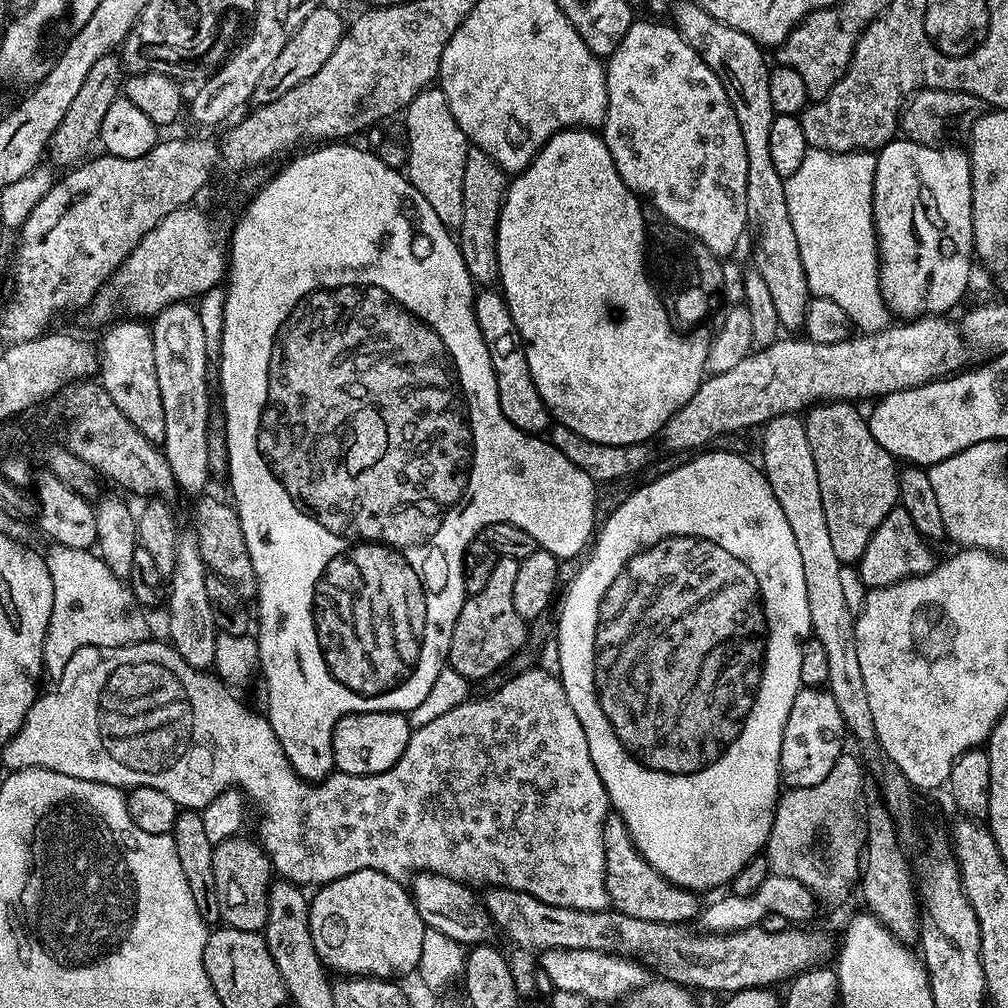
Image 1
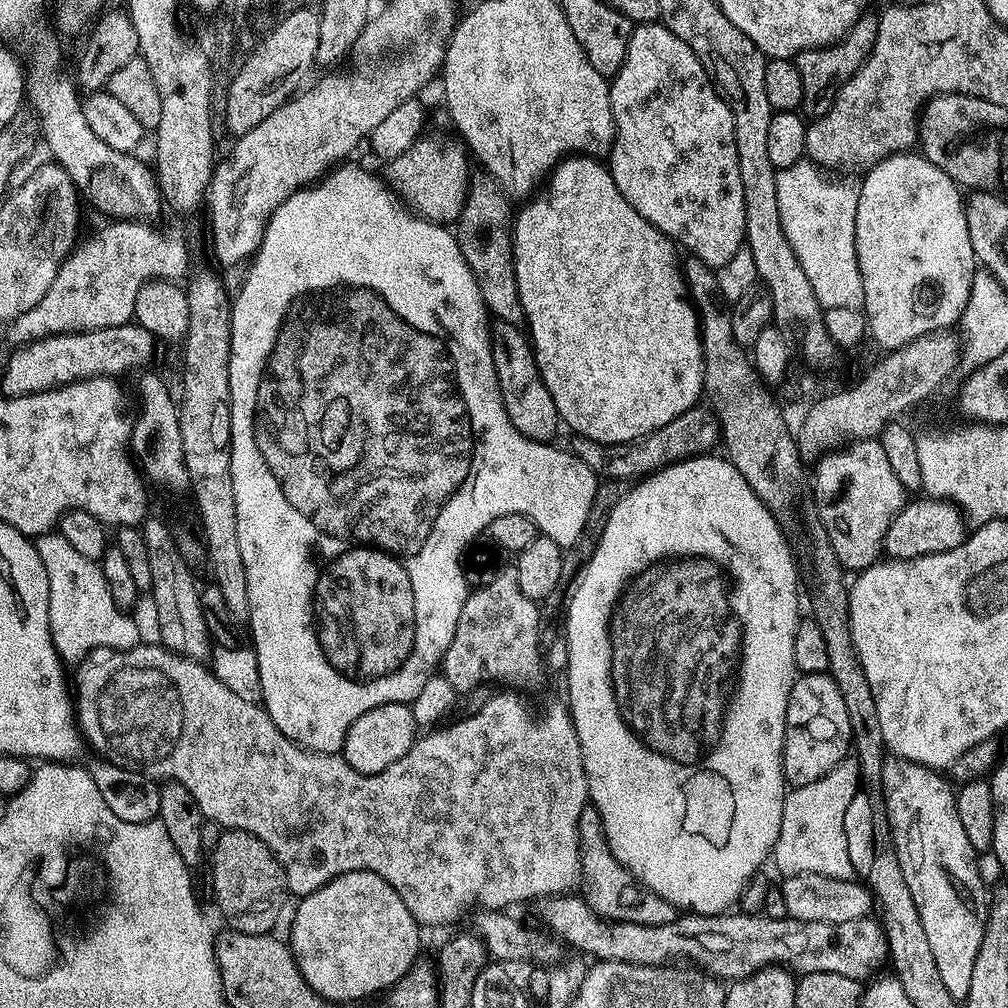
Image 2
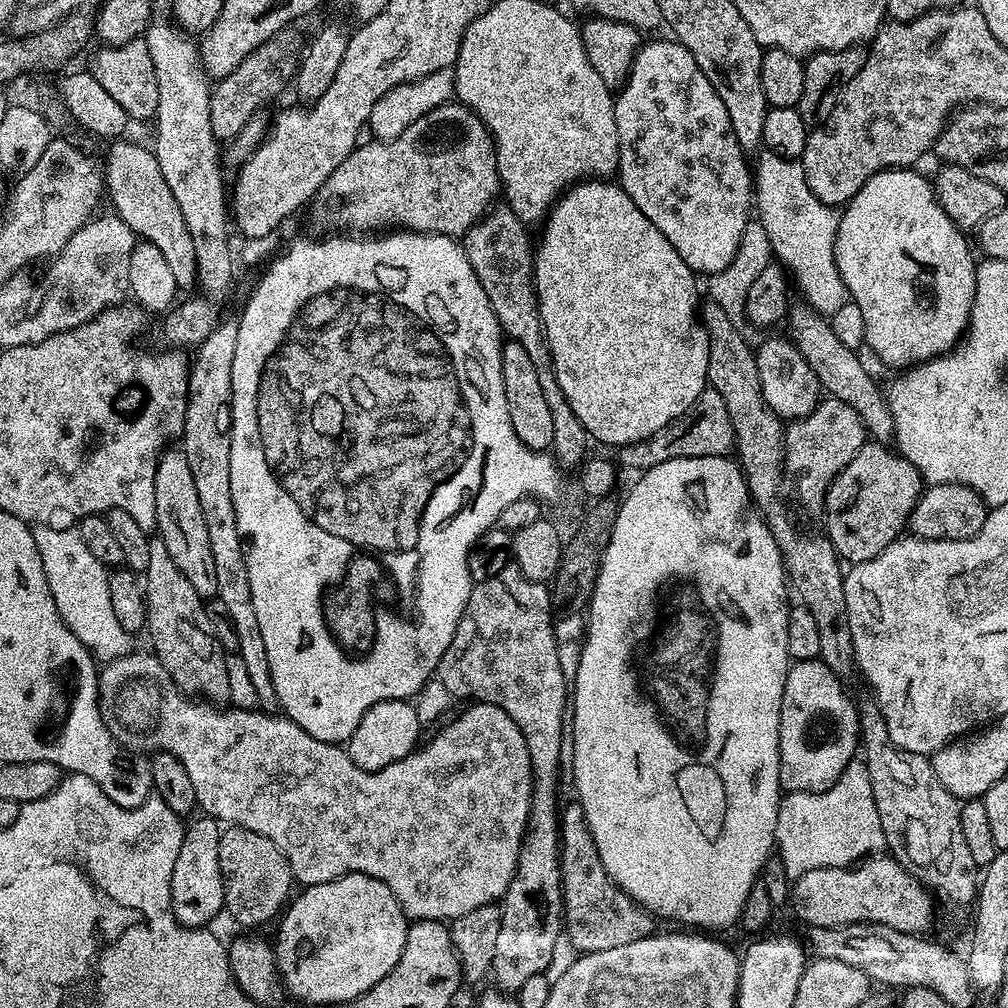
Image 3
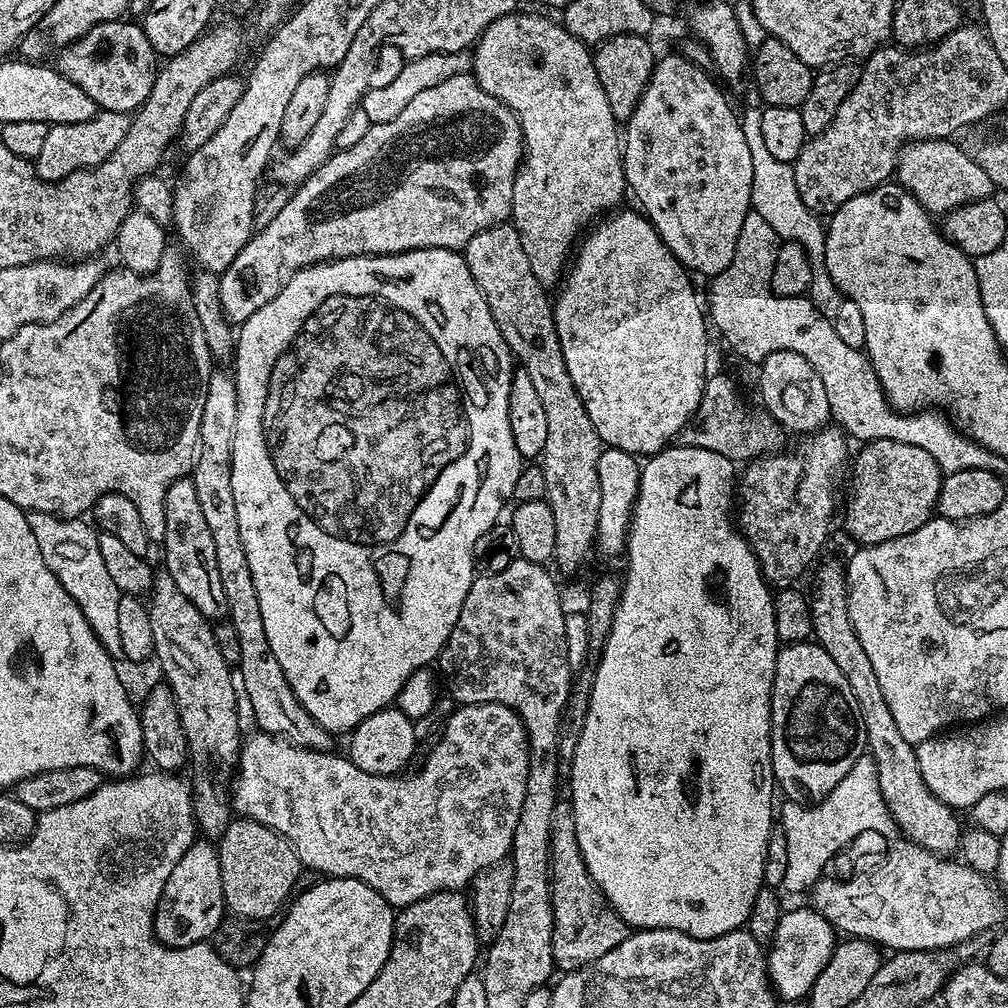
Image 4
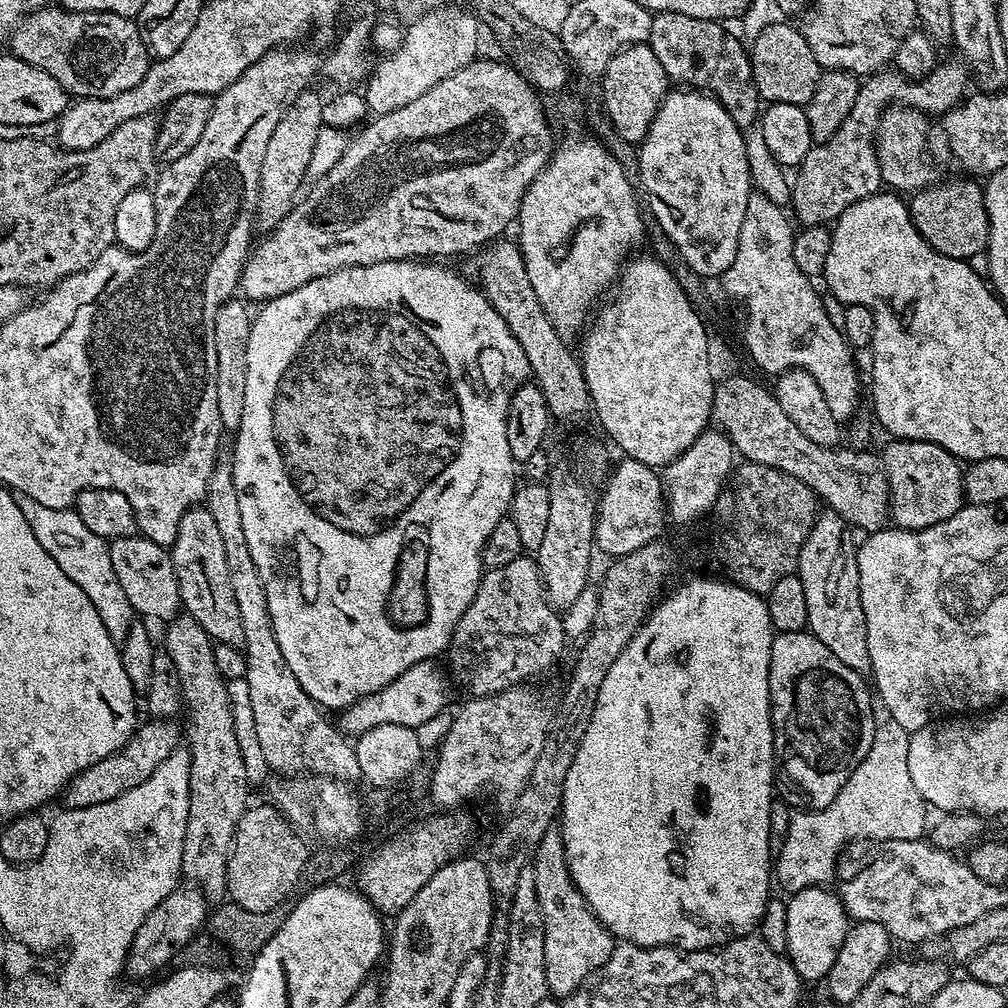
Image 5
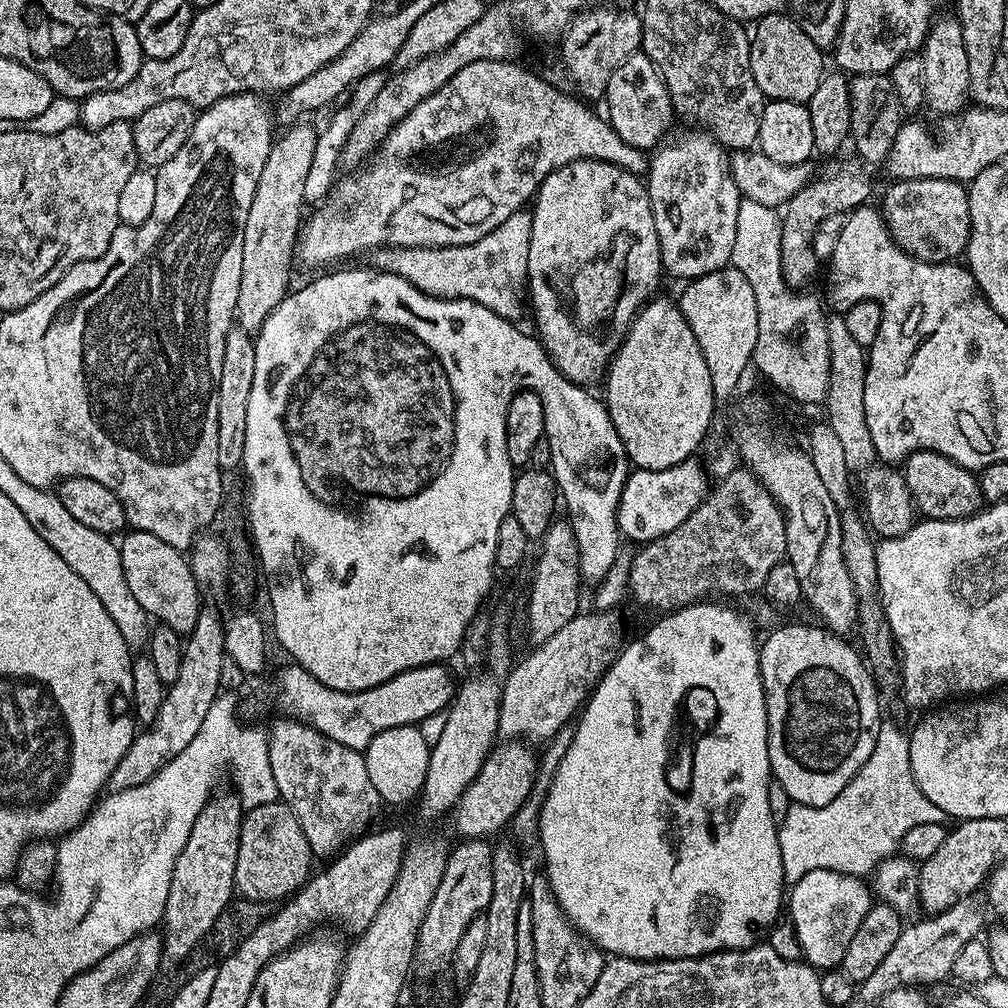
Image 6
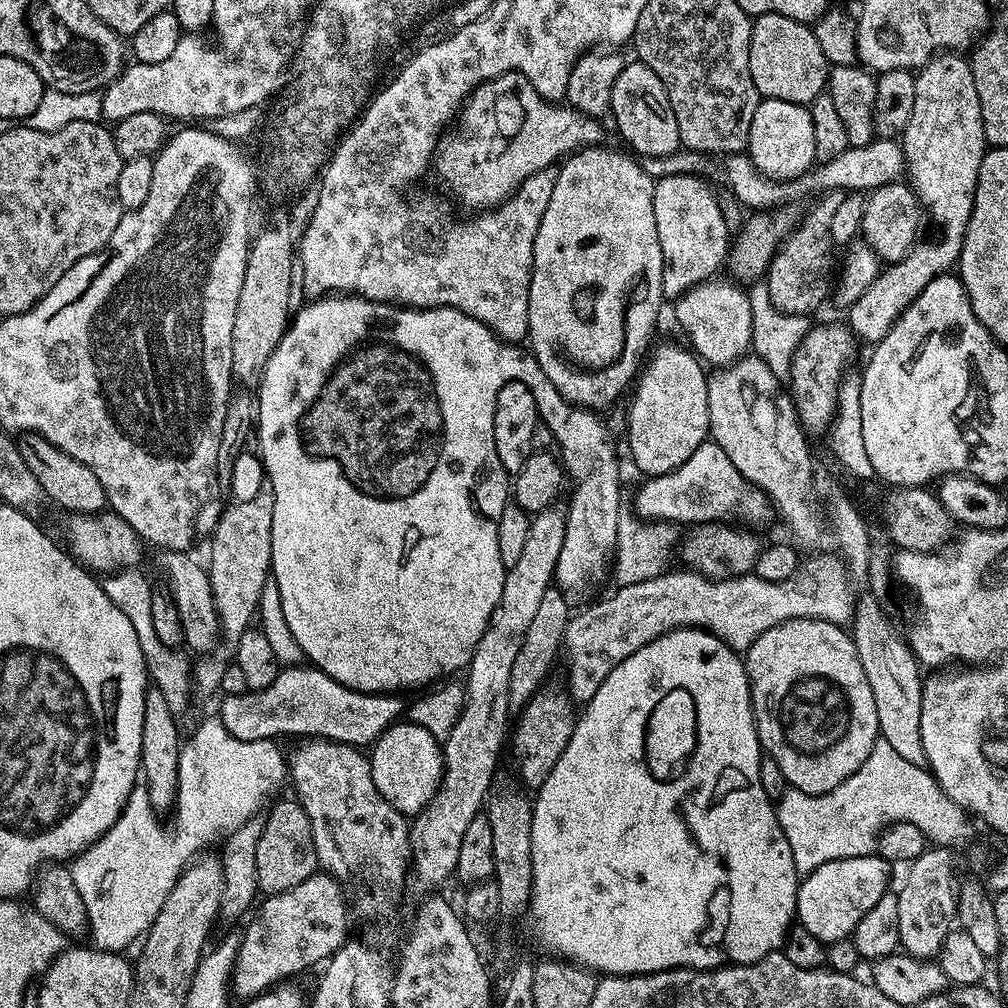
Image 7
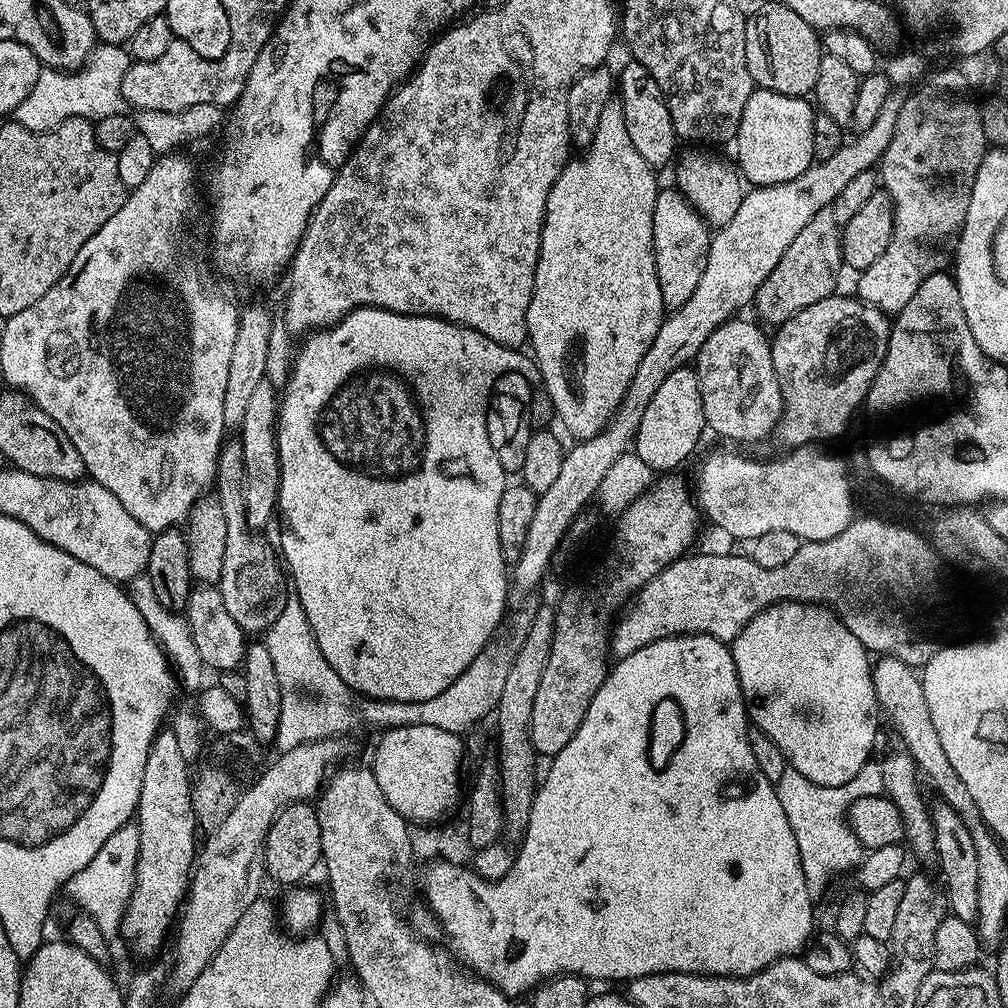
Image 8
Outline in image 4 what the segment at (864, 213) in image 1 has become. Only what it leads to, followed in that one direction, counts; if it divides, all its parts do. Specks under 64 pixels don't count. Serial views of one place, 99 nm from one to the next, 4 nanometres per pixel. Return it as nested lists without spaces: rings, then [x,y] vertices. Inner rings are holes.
[[[759,107],[748,108],[740,116],[742,134],[746,134],[746,146],[750,146],[750,158],[754,158],[754,178],[752,179],[752,207],[751,211],[762,214],[770,226],[774,226],[776,235],[781,241],[789,240],[798,242],[808,251],[808,257],[812,262],[812,281],[807,290],[807,297],[814,307],[819,308],[820,313],[826,319],[832,320],[834,314],[838,314],[838,306],[842,306],[845,297],[840,295],[838,286],[830,278],[830,274],[824,269],[824,234],[825,225],[821,217],[802,202],[798,194],[798,186],[794,182],[794,170],[792,164],[778,162],[766,142],[762,139],[762,111]],[[821,220],[821,224],[820,224]]]

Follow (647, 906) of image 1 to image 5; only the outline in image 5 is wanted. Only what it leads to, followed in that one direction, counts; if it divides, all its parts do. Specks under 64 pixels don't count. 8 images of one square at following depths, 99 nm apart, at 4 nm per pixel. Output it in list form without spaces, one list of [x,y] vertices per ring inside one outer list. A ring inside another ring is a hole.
[[[553,826],[542,834],[542,842],[536,844],[536,850],[532,854],[530,866],[534,870],[534,890],[538,890],[538,906],[542,906],[542,926],[544,927],[544,953],[546,954],[546,986],[553,997],[563,998],[578,990],[594,970],[598,970],[610,958],[610,954],[616,949],[617,941],[612,932],[606,930],[606,926],[592,913],[586,898],[574,886],[570,878],[570,870],[566,862],[566,846],[562,842],[562,834],[559,827]]]

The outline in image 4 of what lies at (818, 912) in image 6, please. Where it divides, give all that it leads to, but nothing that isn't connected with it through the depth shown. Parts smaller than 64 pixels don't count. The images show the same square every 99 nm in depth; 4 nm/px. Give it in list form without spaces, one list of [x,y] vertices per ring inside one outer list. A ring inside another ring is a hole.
[[[805,906],[792,908],[789,912],[787,909],[780,917],[778,930],[766,952],[768,979],[771,980],[777,997],[781,1001],[803,1001],[814,986],[818,974],[822,974],[826,962],[830,962],[837,943],[836,929],[826,918],[822,918],[822,914],[818,914],[815,908]]]

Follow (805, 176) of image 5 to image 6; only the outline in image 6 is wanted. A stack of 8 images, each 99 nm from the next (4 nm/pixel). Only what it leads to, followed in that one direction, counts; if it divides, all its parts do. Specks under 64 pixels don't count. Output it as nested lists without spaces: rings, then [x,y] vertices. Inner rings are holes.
[[[844,160],[832,168],[829,176],[817,175],[794,198],[790,198],[782,208],[782,274],[785,280],[793,288],[800,290],[812,280],[816,272],[818,261],[812,249],[814,230],[818,230],[818,222],[830,218],[830,214],[847,214],[854,208],[869,203],[868,195],[872,192],[872,184],[868,176],[863,172],[865,169],[859,163],[851,164]],[[857,164],[857,165],[856,165]],[[860,168],[861,169],[860,169]]]

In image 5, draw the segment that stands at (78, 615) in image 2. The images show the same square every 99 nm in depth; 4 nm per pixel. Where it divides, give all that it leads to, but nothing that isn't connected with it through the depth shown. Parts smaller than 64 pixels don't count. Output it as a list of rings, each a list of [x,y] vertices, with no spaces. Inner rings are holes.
[[[17,495],[16,501],[22,510],[22,518],[30,522],[38,542],[42,542],[42,550],[46,550],[46,554],[54,558],[58,566],[62,566],[62,574],[66,574],[70,582],[82,586],[86,598],[94,602],[94,610],[98,610],[98,618],[102,618],[102,626],[106,626],[110,638],[114,638],[117,645],[122,643],[126,638],[126,630],[130,630],[134,623],[134,613],[122,585],[114,574],[114,565],[110,562],[108,549],[109,541],[94,534],[94,530],[89,530],[72,508],[42,506],[42,502],[34,502],[34,498],[22,495]]]

